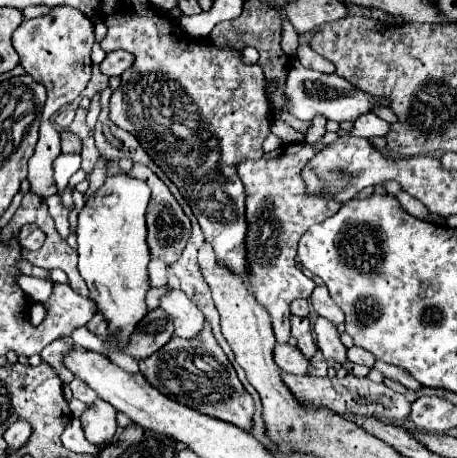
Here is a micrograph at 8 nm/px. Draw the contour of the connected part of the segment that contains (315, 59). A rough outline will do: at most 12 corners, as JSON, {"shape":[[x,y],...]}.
{"shape":[[311,46],[297,48],[297,60],[317,72],[335,72]]}

